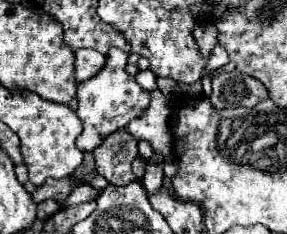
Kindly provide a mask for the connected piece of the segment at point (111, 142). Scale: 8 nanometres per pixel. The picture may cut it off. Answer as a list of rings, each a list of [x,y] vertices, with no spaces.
[[[119,129],[103,139],[103,143],[93,151],[97,161],[97,171],[113,185],[127,185],[135,181],[131,173],[131,163],[137,157],[137,141]]]

